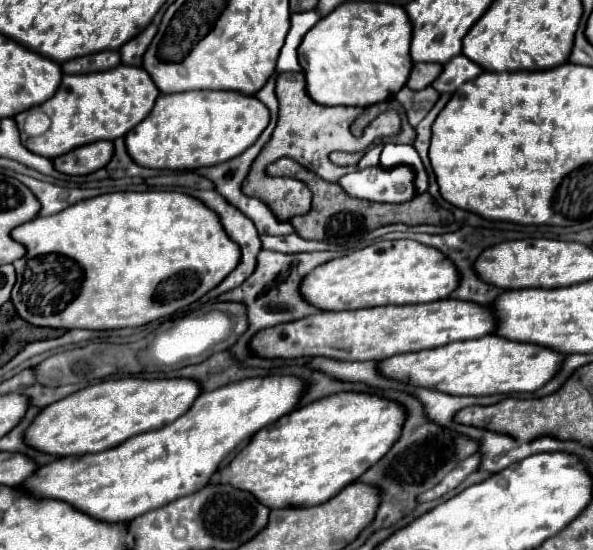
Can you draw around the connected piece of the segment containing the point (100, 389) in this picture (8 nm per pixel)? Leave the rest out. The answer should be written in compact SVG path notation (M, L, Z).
M186 378L102 380L42 408L26 428L24 442L34 450L52 456L96 454L110 450L136 434L158 430L174 422L192 406L198 394L198 384Z

